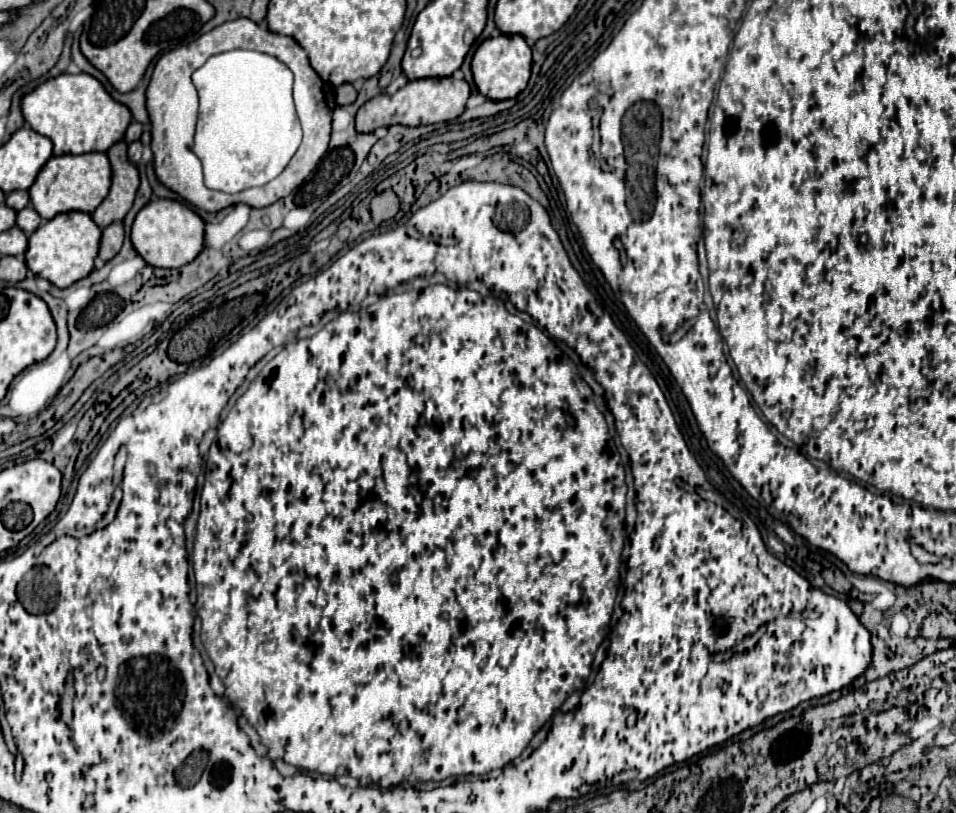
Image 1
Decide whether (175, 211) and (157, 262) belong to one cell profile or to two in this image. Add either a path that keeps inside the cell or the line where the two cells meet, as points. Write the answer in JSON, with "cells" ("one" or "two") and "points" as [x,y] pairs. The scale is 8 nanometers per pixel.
{"cells":"one","points":[[159,262]]}

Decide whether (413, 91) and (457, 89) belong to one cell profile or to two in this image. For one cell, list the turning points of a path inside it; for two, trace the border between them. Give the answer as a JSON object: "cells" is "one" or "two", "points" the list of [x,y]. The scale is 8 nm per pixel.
{"cells":"one","points":[[433,103]]}

